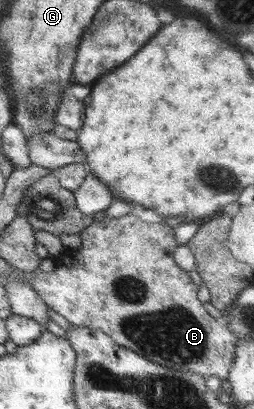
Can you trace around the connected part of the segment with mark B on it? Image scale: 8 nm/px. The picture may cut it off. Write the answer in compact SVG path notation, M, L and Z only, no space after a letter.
M132 214L122 215L121 217L106 216L99 221L93 222L85 227L80 233L81 245L78 249L67 249L58 257L52 257L55 264L55 270L51 272L44 272L40 269L33 272L22 272L21 275L25 277L27 284L44 300L48 307L51 307L56 313L65 317L66 320L74 327L90 327L93 330L100 330L106 335L109 335L118 345L135 351L138 355L143 355L146 359L157 363L158 365L169 367L174 371L189 371L207 377L219 377L220 379L228 379L229 369L232 367L232 362L235 358L235 349L237 348L237 337L234 336L227 329L227 325L223 320L218 320L212 315L208 314L204 308L202 301L198 300L196 293L198 288L196 284L190 280L190 276L186 271L180 269L173 258L175 249L179 246L174 237L174 229L166 222L147 223L138 216Z

